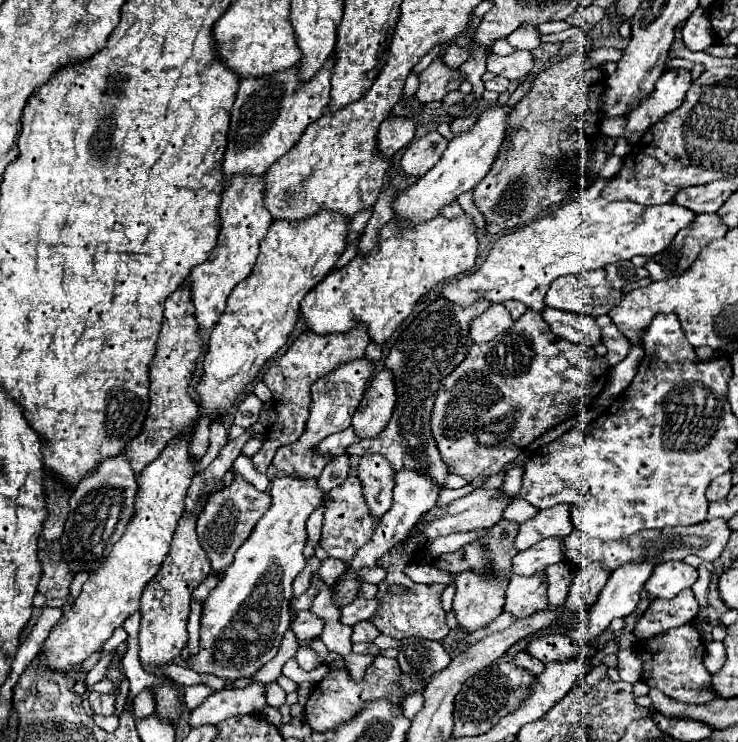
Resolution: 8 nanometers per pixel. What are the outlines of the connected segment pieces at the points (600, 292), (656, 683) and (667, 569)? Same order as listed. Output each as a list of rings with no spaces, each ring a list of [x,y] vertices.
[[[593,270],[587,274],[569,274],[553,280],[545,296],[545,304],[557,310],[571,310],[597,318],[615,308],[621,296],[623,292],[609,284],[603,270]]]
[[[691,624],[673,628],[663,636],[655,636],[653,640],[641,642],[639,648],[639,656],[643,660],[641,680],[649,688],[657,688],[673,700],[696,705],[707,703],[717,697],[717,694],[709,684],[712,675],[703,666],[703,654],[705,654],[705,646],[701,642],[699,632]]]
[[[665,562],[653,570],[653,576],[645,582],[645,590],[653,598],[673,598],[681,590],[691,588],[697,580],[697,568],[685,562]]]

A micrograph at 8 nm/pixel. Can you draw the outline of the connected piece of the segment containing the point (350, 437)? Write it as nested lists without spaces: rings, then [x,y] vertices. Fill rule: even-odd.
[[[347,428],[343,432],[337,432],[337,434],[331,434],[327,436],[325,440],[321,440],[321,444],[315,446],[315,452],[317,454],[325,454],[325,456],[341,456],[345,454],[345,448],[353,442],[357,442],[357,434],[353,432],[353,428]]]

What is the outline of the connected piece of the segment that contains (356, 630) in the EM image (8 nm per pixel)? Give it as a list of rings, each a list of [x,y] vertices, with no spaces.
[[[369,620],[365,622],[359,622],[357,626],[351,628],[353,634],[351,634],[351,642],[353,644],[359,644],[359,642],[373,642],[377,636],[379,636],[379,630],[373,628],[373,624]]]

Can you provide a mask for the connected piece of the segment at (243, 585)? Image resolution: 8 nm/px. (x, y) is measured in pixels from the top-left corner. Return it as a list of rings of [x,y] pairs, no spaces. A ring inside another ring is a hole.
[[[279,476],[273,480],[269,510],[235,552],[233,564],[203,602],[199,652],[189,656],[189,668],[197,674],[237,680],[253,676],[275,658],[287,624],[291,622],[289,602],[293,598],[293,580],[305,568],[305,522],[321,502],[323,492],[317,486],[317,478],[299,480],[293,476]],[[271,570],[275,572],[271,574]]]

